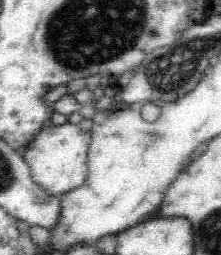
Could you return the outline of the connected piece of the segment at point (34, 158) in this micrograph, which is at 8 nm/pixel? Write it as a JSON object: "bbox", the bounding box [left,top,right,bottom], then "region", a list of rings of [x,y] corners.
{"bbox":[21,122,91,195],"region":[[[65,122],[42,128],[21,151],[23,160],[29,165],[32,179],[48,194],[60,195],[80,187],[88,175],[87,155],[91,144],[90,131],[76,124]]]}

